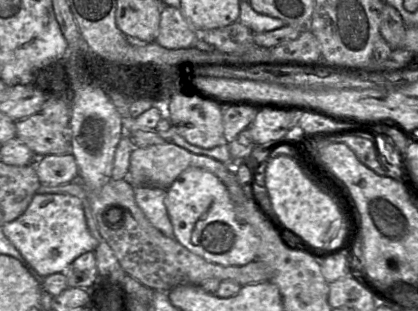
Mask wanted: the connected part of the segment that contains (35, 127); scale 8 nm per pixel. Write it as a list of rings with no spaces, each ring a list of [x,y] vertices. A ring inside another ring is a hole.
[[[39,112],[16,121],[16,137],[36,155],[62,155],[71,152],[70,128],[47,121]]]

